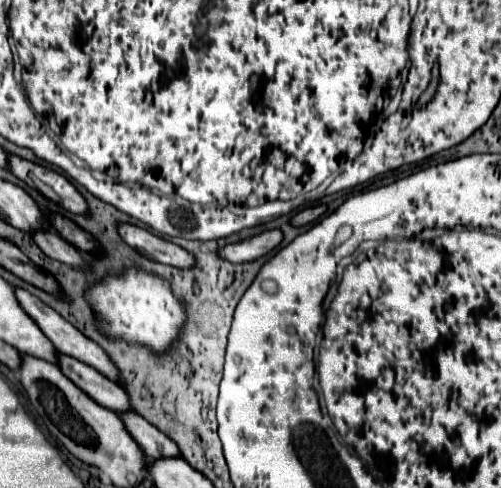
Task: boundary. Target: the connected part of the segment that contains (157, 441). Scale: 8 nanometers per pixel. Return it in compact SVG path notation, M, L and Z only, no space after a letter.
M129 411L121 415L125 427L133 435L133 439L143 447L147 457L151 461L157 459L169 459L169 457L181 457L181 451L173 439L163 435L157 427L153 427L149 421L145 421L141 415Z

